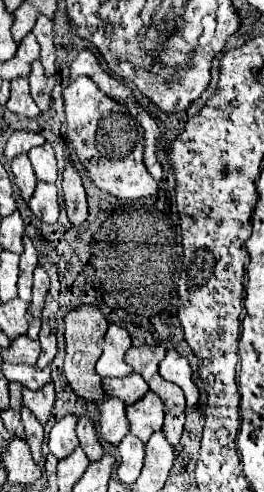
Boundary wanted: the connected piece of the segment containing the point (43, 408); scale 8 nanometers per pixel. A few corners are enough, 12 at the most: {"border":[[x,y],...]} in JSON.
{"border":[[54,383],[22,389],[24,405],[46,423],[54,405]]}

